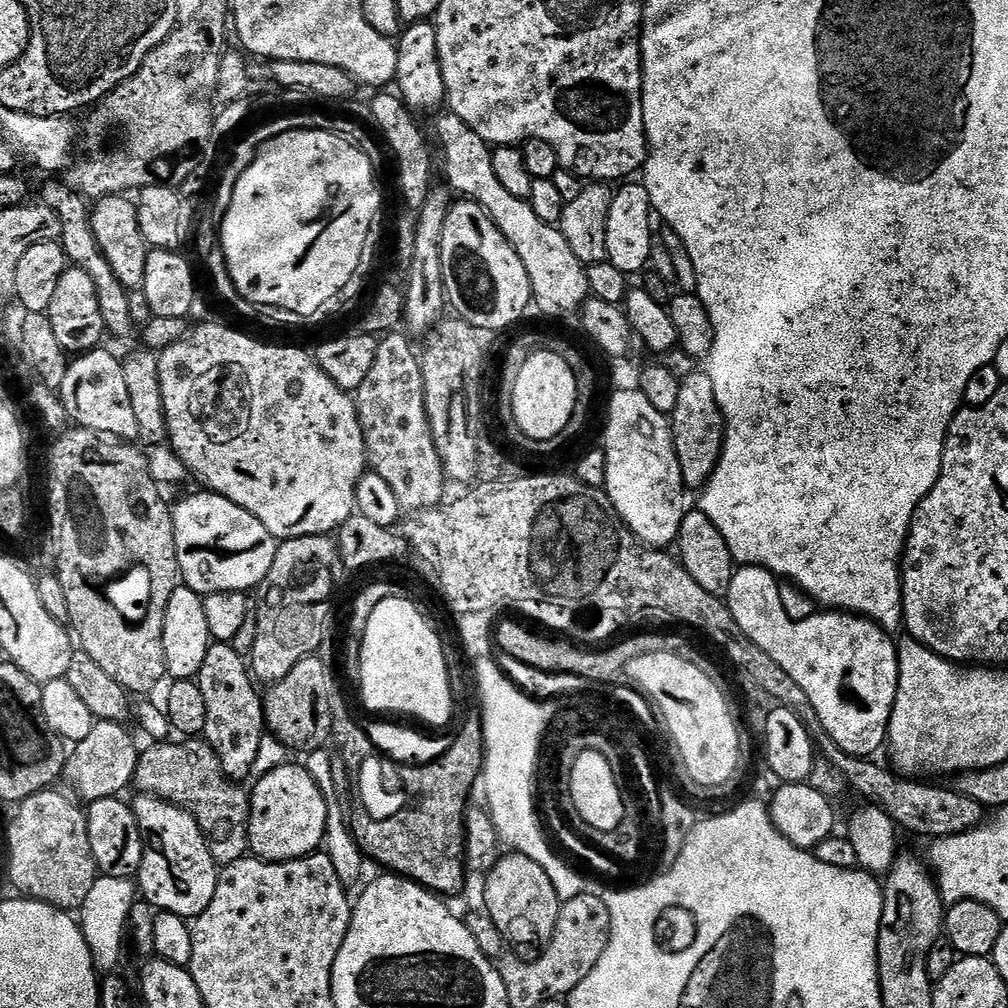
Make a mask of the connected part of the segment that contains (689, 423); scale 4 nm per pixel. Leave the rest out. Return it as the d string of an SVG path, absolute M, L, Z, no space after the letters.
M698 370L694 374L690 374L690 378L681 380L678 390L678 406L674 406L674 410L670 414L670 423L672 425L672 441L676 447L676 457L685 489L703 489L714 474L720 461L720 452L724 449L724 415L718 406L718 398L714 398L714 382L710 382L707 371Z

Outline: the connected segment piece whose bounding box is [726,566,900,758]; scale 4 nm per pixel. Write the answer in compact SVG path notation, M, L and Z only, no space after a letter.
M737 567L732 575L730 590L726 603L730 614L734 614L734 622L738 622L741 630L749 636L810 698L810 706L818 710L818 718L822 718L822 726L826 726L826 734L838 742L838 746L851 756L875 757L875 752L885 747L888 739L888 723L894 706L894 698L898 690L898 656L897 641L883 628L879 628L873 620L850 612L820 610L817 616L808 616L805 620L791 620L784 609L784 600L780 597L781 581L772 572L764 568Z

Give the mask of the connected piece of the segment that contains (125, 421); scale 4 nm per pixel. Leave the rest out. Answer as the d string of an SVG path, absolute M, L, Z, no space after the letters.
M89 350L77 355L66 370L66 382L58 390L58 395L68 411L73 425L89 428L101 436L125 442L135 441L138 437L138 422L130 407L130 394L126 391L126 378L122 378L123 363L115 360L108 352Z

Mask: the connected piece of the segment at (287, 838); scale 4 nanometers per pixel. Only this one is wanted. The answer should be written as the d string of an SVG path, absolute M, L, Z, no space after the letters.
M286 762L282 766L278 766L274 770L270 770L265 776L259 777L255 782L256 785L251 785L250 799L252 805L250 806L250 822L248 823L248 847L251 855L255 856L257 860L297 860L303 856L310 856L323 845L324 831L326 830L326 822L328 821L328 801L322 794L322 790L318 786L318 782L314 778L310 778L307 767L300 768L293 762Z

